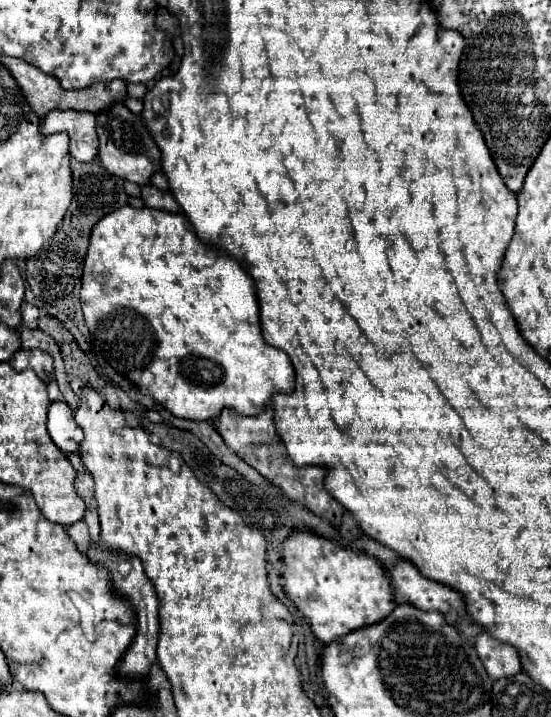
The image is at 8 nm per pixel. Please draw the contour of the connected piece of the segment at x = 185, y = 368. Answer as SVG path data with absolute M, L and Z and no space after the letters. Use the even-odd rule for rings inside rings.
M118 207L116 211L104 215L92 229L90 233L90 243L84 259L84 273L82 273L82 291L80 291L80 305L82 313L86 319L86 327L92 329L92 345L100 349L102 357L110 363L110 367L124 375L130 383L134 383L144 395L154 397L162 407L166 407L170 413L176 417L192 419L192 421L206 421L206 419L216 419L224 407L234 409L236 413L244 415L258 415L266 403L270 403L274 393L290 393L294 389L294 369L286 353L280 349L268 345L262 337L262 325L260 325L260 305L256 297L256 287L254 281L248 277L248 273L238 265L238 261L228 259L226 253L222 253L216 247L210 247L202 243L194 229L192 223L180 215L180 213L168 213L160 209L148 209L148 207ZM142 375L152 375L150 383L142 381Z

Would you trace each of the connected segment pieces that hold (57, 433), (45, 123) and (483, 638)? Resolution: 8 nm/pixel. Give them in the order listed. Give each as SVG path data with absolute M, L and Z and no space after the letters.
M52 401L48 409L48 433L60 451L78 451L82 443L82 431L74 423L72 409L64 401Z
M54 109L42 117L40 133L68 133L70 155L76 161L92 161L98 155L98 139L94 127L94 115L82 111L60 111Z
M480 631L476 635L474 647L476 647L476 653L478 653L486 673L492 679L510 677L510 675L516 675L518 671L522 671L518 651L508 643L492 639L486 631Z

